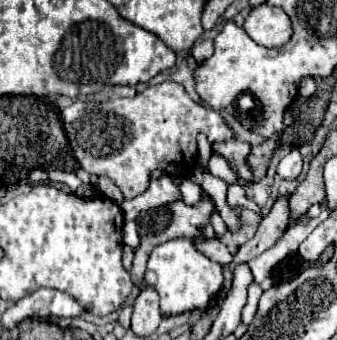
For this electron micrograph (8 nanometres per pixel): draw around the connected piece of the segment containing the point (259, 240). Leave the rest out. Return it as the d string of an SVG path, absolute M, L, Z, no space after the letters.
M277 198L275 200L275 206L271 208L271 212L267 216L263 216L255 236L251 240L247 240L235 254L233 254L233 260L231 264L223 266L223 288L221 292L217 294L219 300L223 300L225 292L229 290L231 286L231 276L233 276L233 268L239 264L239 262L251 262L255 256L259 256L263 250L271 248L277 238L281 238L285 234L285 228L287 228L287 222L289 222L289 204L287 204L287 198Z

